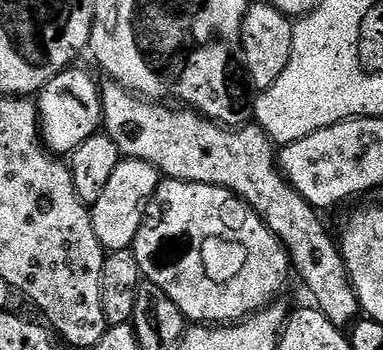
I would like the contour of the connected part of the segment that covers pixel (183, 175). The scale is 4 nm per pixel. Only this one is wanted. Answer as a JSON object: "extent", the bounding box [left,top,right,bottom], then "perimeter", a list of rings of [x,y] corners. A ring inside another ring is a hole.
{"extent":[100,82,359,330],"perimeter":[[[106,82],[106,85],[103,83],[100,89],[105,135],[114,139],[118,151],[123,157],[148,162],[153,168],[158,169],[163,177],[171,180],[211,184],[234,192],[254,209],[254,213],[274,231],[274,235],[278,237],[282,247],[290,253],[290,259],[297,275],[299,272],[303,282],[310,287],[310,292],[314,295],[315,300],[313,303],[318,311],[324,314],[324,318],[328,318],[328,322],[332,322],[343,330],[349,329],[359,319],[358,295],[350,281],[339,245],[335,241],[334,244],[330,241],[330,236],[326,233],[321,218],[318,217],[321,216],[319,209],[311,206],[282,175],[276,145],[264,129],[257,126],[233,128],[216,124],[212,120],[207,120],[201,112],[195,112],[185,106],[174,106],[174,109],[165,108],[167,106],[165,103],[136,96],[133,92],[129,92],[123,84]]]}

